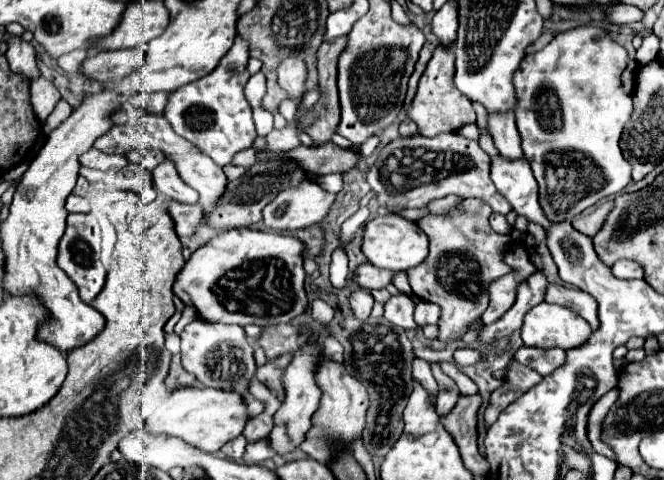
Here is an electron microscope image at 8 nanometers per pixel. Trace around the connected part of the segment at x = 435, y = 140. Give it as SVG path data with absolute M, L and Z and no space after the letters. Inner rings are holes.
M441 133L437 137L399 137L385 145L379 153L379 159L367 173L367 183L377 193L379 205L389 211L401 211L407 207L425 207L431 199L445 195L457 195L461 199L479 197L493 207L495 213L507 215L511 211L507 199L493 187L489 179L491 159L479 147L477 141L461 139L457 133ZM391 163L391 165L385 165Z

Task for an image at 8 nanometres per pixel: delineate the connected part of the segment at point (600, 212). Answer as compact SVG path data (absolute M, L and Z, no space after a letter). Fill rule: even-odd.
M607 201L607 203L599 205L591 215L585 215L585 217L575 219L571 225L573 225L577 231L581 231L583 235L593 237L593 235L601 229L601 225L603 225L603 221L605 221L607 213L611 211L611 207L613 207L613 201Z

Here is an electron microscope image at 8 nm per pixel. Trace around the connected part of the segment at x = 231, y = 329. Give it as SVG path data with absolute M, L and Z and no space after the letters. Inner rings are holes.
M195 319L181 333L181 361L183 369L195 375L195 379L207 387L215 387L221 391L233 391L243 395L255 377L255 357L253 349L247 343L245 329L239 325L221 325L221 323L205 323L203 319Z

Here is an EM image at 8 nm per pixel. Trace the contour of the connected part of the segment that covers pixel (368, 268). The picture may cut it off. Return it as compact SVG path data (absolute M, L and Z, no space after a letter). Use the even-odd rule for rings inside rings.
M363 263L355 269L353 273L353 281L361 287L361 289L383 289L389 281L391 281L393 273L385 271L385 269L377 269L371 263Z

